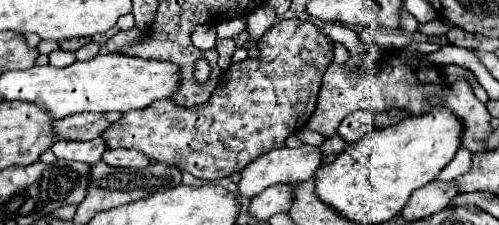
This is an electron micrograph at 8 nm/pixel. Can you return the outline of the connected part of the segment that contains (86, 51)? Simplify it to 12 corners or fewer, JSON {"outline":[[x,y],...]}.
{"outline":[[97,43],[83,45],[75,57],[87,61],[101,51]]}

